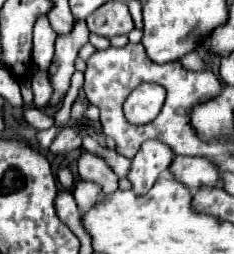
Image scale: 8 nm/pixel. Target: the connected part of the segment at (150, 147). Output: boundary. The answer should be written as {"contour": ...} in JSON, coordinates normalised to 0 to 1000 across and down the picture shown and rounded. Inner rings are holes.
{"contour":[[[679,551],[611,559],[594,598],[568,622],[560,677],[543,693],[568,724],[568,756],[620,764],[671,717],[679,685],[722,669],[722,654],[739,646],[739,622],[748,622],[748,598],[705,559],[679,559]]]}

